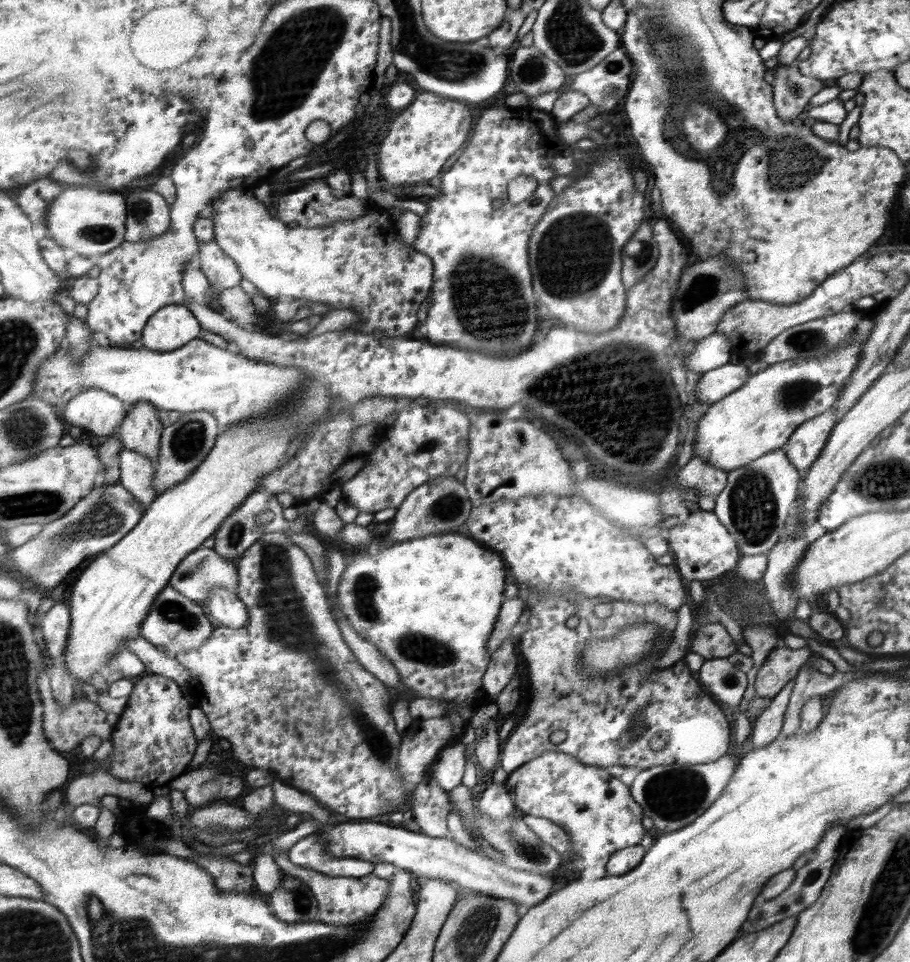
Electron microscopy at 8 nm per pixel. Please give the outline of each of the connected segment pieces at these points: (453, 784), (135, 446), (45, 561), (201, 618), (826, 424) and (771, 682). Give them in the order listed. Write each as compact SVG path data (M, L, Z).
M457 742L454 746L445 746L431 764L430 770L434 772L437 783L444 790L451 791L461 784L467 762L464 750L466 745L462 742Z
M141 400L127 407L123 425L118 435L124 448L133 450L153 462L159 459L159 449L165 427L160 422L158 408L151 402Z
M120 481L96 487L93 493L88 498L83 498L70 513L59 518L58 521L45 525L43 531L36 538L15 549L13 557L6 564L6 570L16 570L15 573L21 572L28 581L34 583L34 589L39 589L46 594L46 588L56 588L86 558L90 558L94 554L104 553L118 545L139 524L146 508Z
M166 586L163 592L156 596L152 609L147 613L147 618L142 624L142 636L154 647L164 647L168 655L184 653L202 646L206 639L212 635L212 624L206 617L206 610L200 603L186 598L171 586Z
M834 408L827 409L818 417L811 418L806 424L795 429L790 440L783 447L792 464L800 470L800 474L808 471L817 461L832 429L841 420L843 414Z
M809 647L774 648L757 671L754 680L756 697L774 700L774 696L790 682L790 679L795 678L812 654Z

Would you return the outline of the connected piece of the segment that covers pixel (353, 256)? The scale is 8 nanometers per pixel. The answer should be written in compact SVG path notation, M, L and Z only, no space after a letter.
M232 189L224 195L215 198L206 206L212 208L214 222L214 240L218 246L238 265L243 278L249 280L254 287L260 290L261 295L272 298L291 298L302 300L312 300L312 302L324 302L335 308L353 308L359 322L359 328L363 328L364 334L376 336L377 338L384 337L386 339L399 339L406 334L410 334L416 328L416 318L418 318L418 308L422 304L422 300L426 300L426 296L430 294L430 286L432 286L432 260L426 254L422 254L416 250L414 246L407 245L398 230L398 224L392 222L386 209L369 205L367 214L364 217L356 218L356 220L346 220L346 222L336 222L330 226L323 227L303 227L288 228L280 219L274 218L270 214L270 210L266 208L262 202L258 202L254 198L254 192L240 192L240 189Z

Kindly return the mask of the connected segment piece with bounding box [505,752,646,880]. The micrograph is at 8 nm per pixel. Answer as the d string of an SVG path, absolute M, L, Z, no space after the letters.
M541 754L511 773L505 785L515 808L528 815L550 819L572 838L576 857L568 870L570 874L576 872L580 878L581 874L586 874L590 880L605 877L605 866L612 854L616 850L636 846L646 832L642 828L643 807L630 796L628 786L604 767L580 763L571 754Z

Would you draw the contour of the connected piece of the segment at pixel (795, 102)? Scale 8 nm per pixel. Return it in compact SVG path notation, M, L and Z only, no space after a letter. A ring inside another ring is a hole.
M798 61L793 64L783 64L776 67L773 87L775 88L775 105L778 107L778 116L784 120L797 120L802 110L810 102L810 98L820 92L828 83L811 76L804 76L800 71Z

